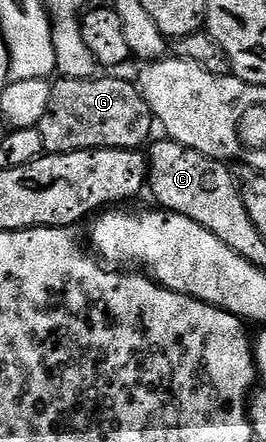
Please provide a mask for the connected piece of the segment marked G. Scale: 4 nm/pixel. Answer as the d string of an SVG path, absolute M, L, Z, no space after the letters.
M104 76L83 80L58 77L53 82L51 100L47 103L47 112L43 112L39 129L46 151L51 154L80 150L135 150L144 147L154 137L155 119L141 91L130 79L128 82L125 78Z

